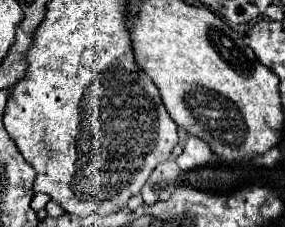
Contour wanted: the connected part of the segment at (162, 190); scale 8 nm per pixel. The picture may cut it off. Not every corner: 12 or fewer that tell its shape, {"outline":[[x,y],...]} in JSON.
{"outline":[[173,159],[159,163],[141,189],[153,205],[173,193],[179,167]]}

